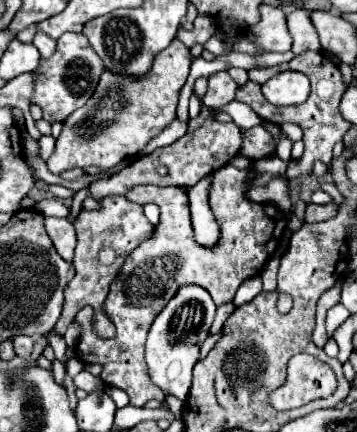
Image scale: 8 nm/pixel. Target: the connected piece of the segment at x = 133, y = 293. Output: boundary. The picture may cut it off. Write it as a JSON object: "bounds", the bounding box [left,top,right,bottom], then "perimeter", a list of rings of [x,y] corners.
{"bounds":[74,168,287,407],"perimeter":[[[220,168],[214,172],[214,182],[210,188],[210,208],[220,226],[220,238],[212,248],[200,246],[194,240],[194,230],[190,222],[188,198],[182,188],[160,188],[160,186],[136,186],[126,198],[136,204],[154,202],[160,208],[160,222],[146,242],[142,242],[124,262],[120,274],[110,286],[106,298],[106,314],[116,324],[116,336],[110,340],[98,338],[92,328],[92,308],[84,306],[74,318],[80,324],[82,332],[76,342],[76,356],[84,364],[102,364],[102,380],[108,386],[122,388],[130,396],[130,404],[142,407],[149,400],[164,400],[164,394],[154,385],[148,374],[148,366],[144,366],[144,338],[148,334],[148,326],[152,318],[160,314],[166,302],[176,294],[182,284],[198,284],[204,286],[216,306],[228,304],[234,300],[238,286],[260,274],[266,266],[266,258],[276,250],[280,237],[283,237],[287,220],[280,208],[274,204],[256,204],[244,198],[246,182],[254,172],[236,170],[236,168]]]}

